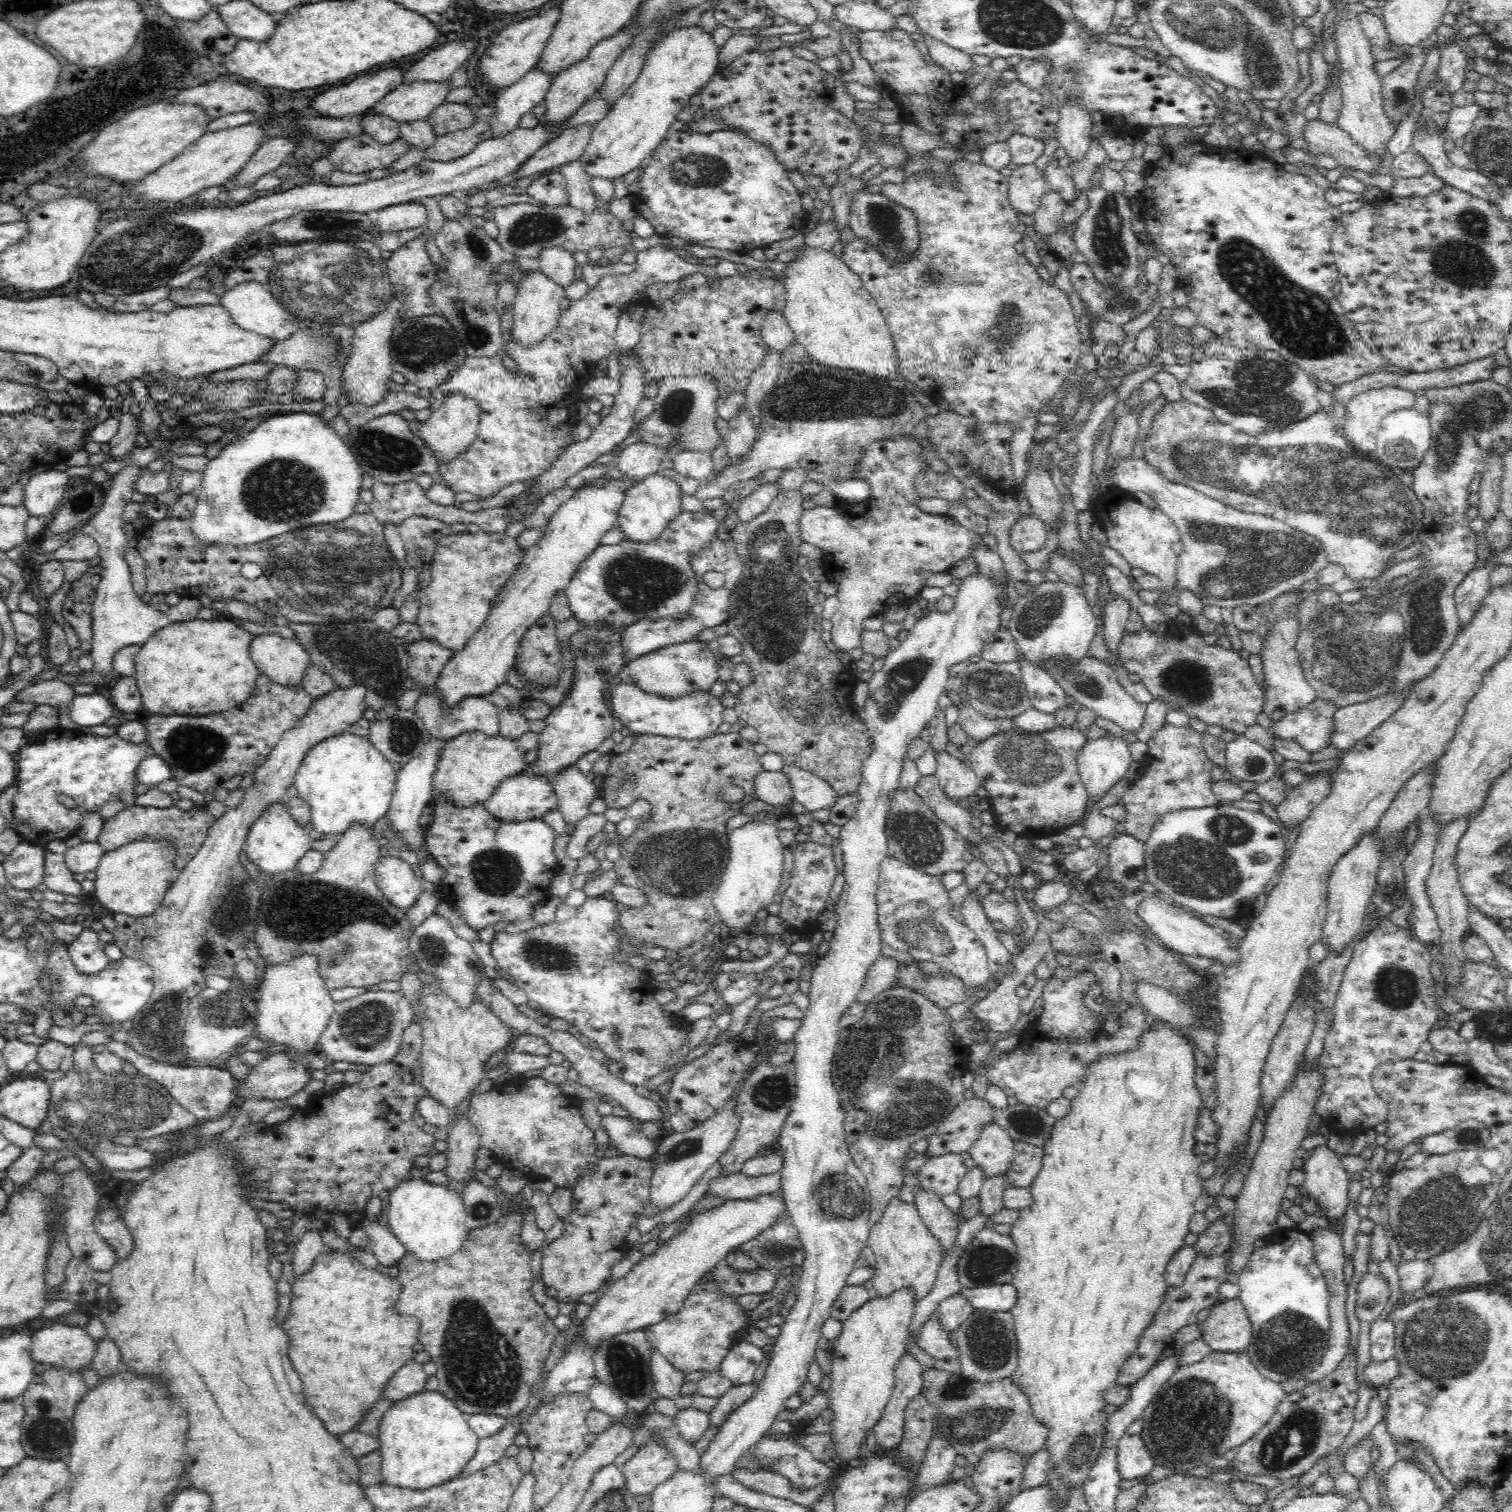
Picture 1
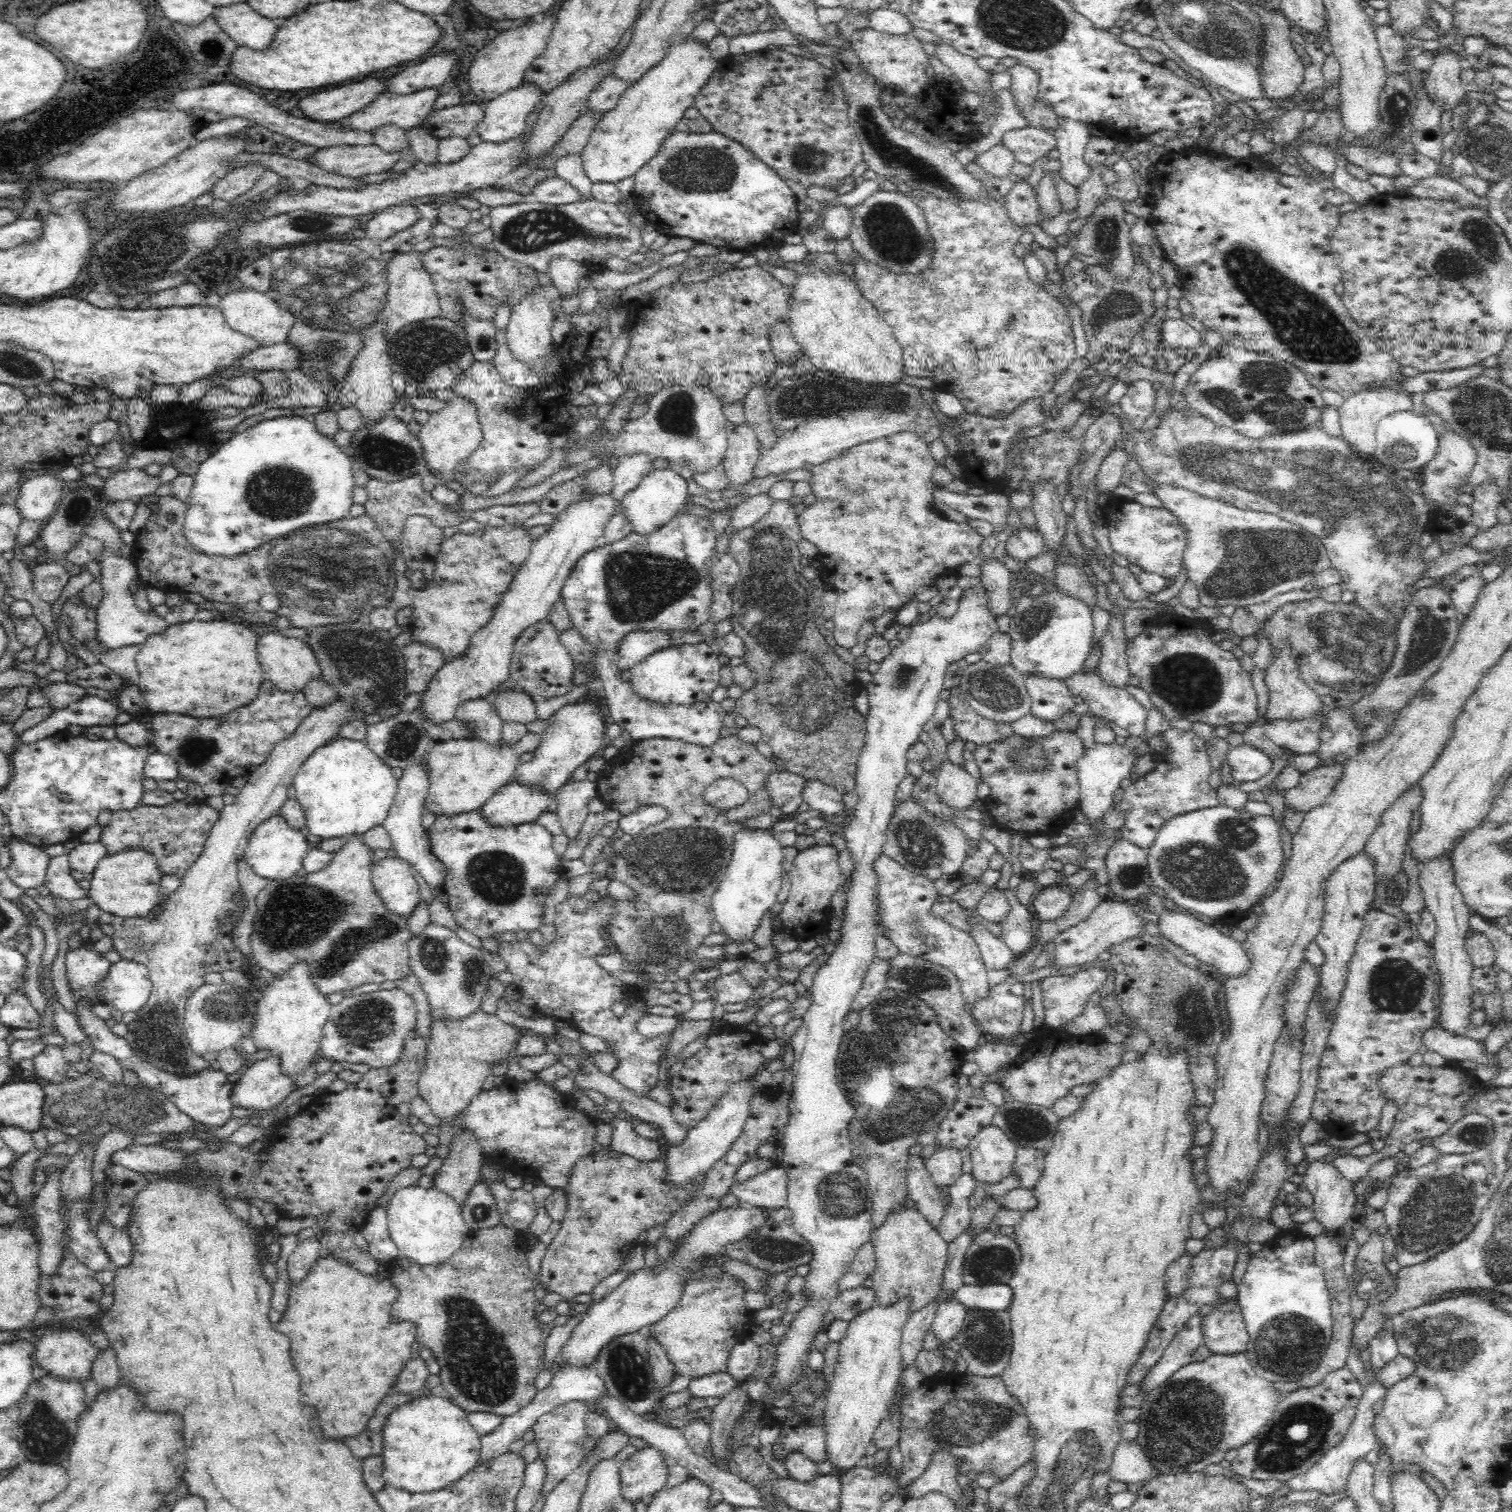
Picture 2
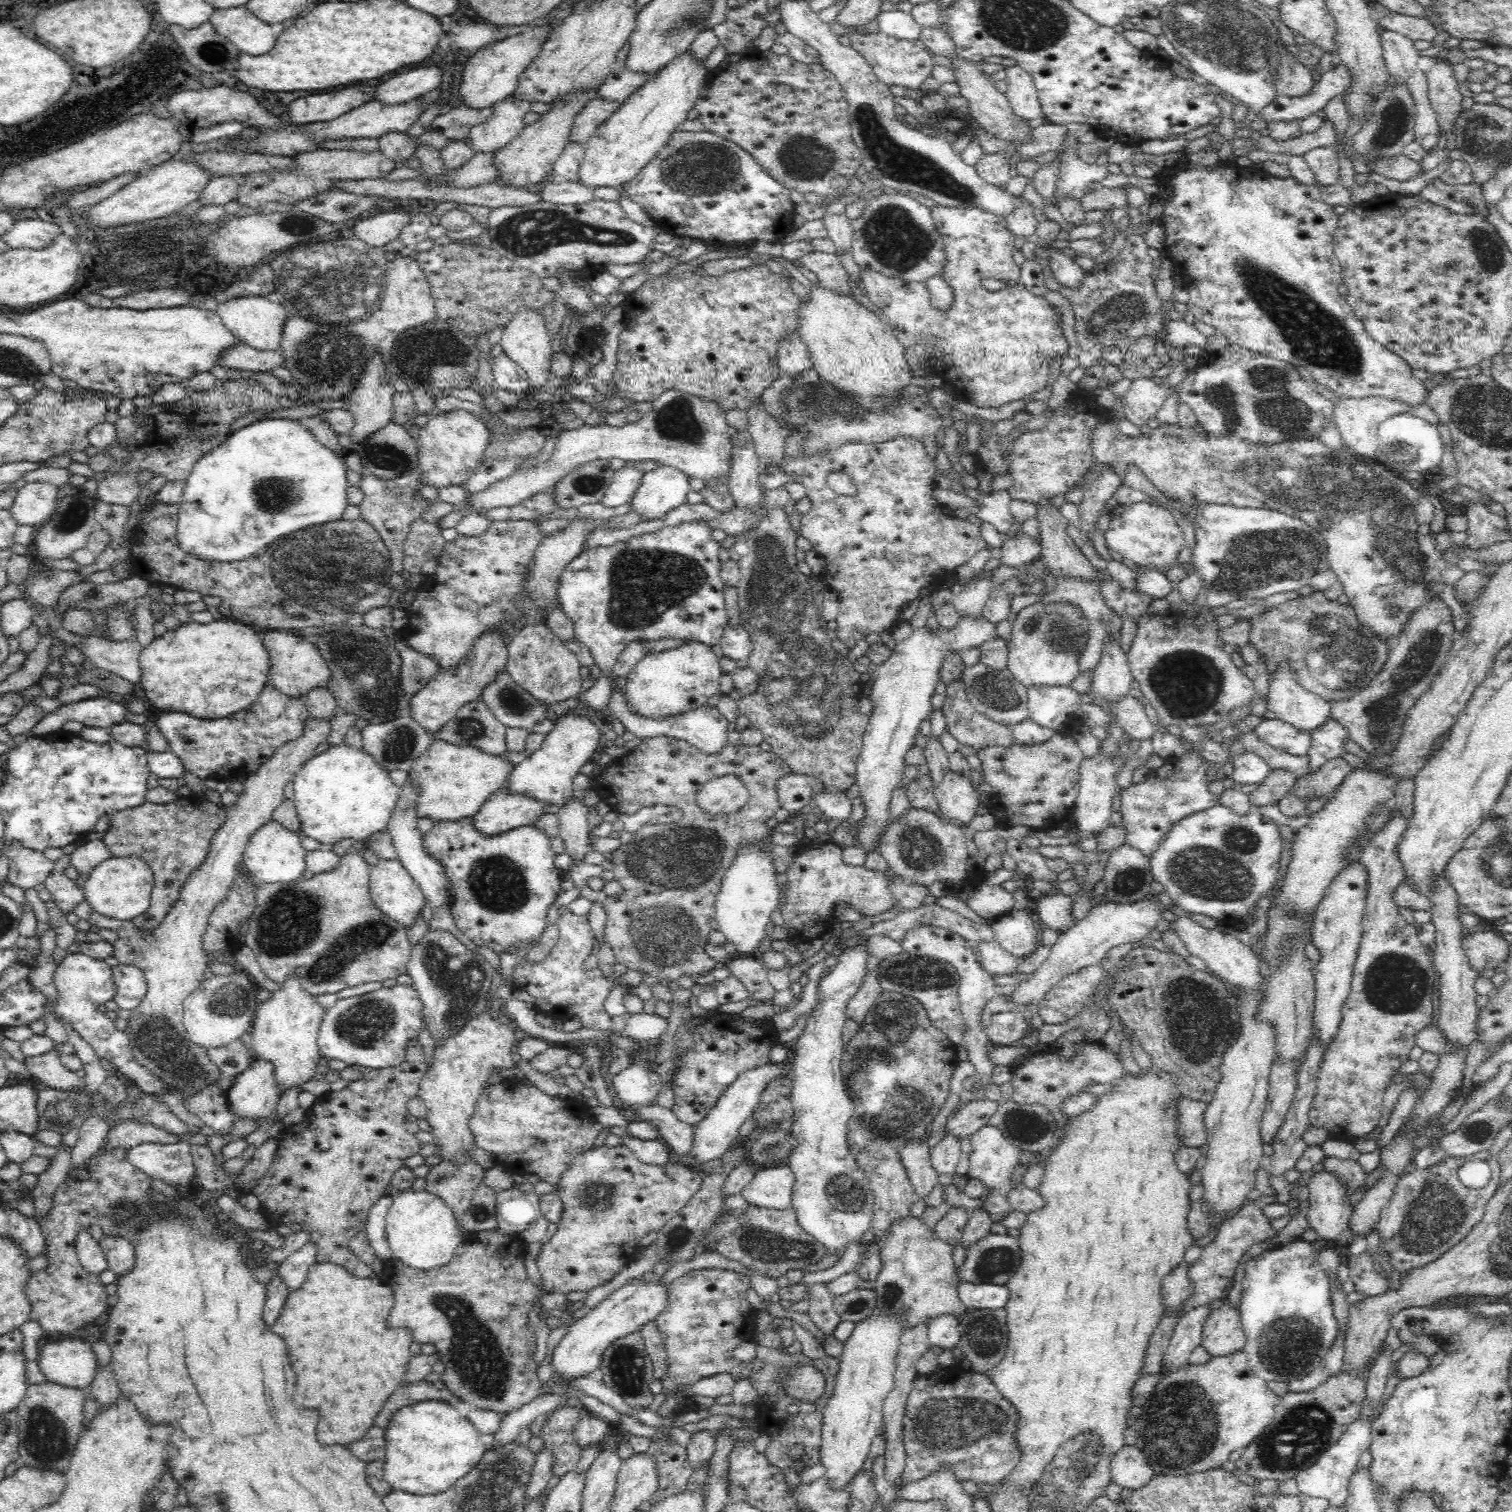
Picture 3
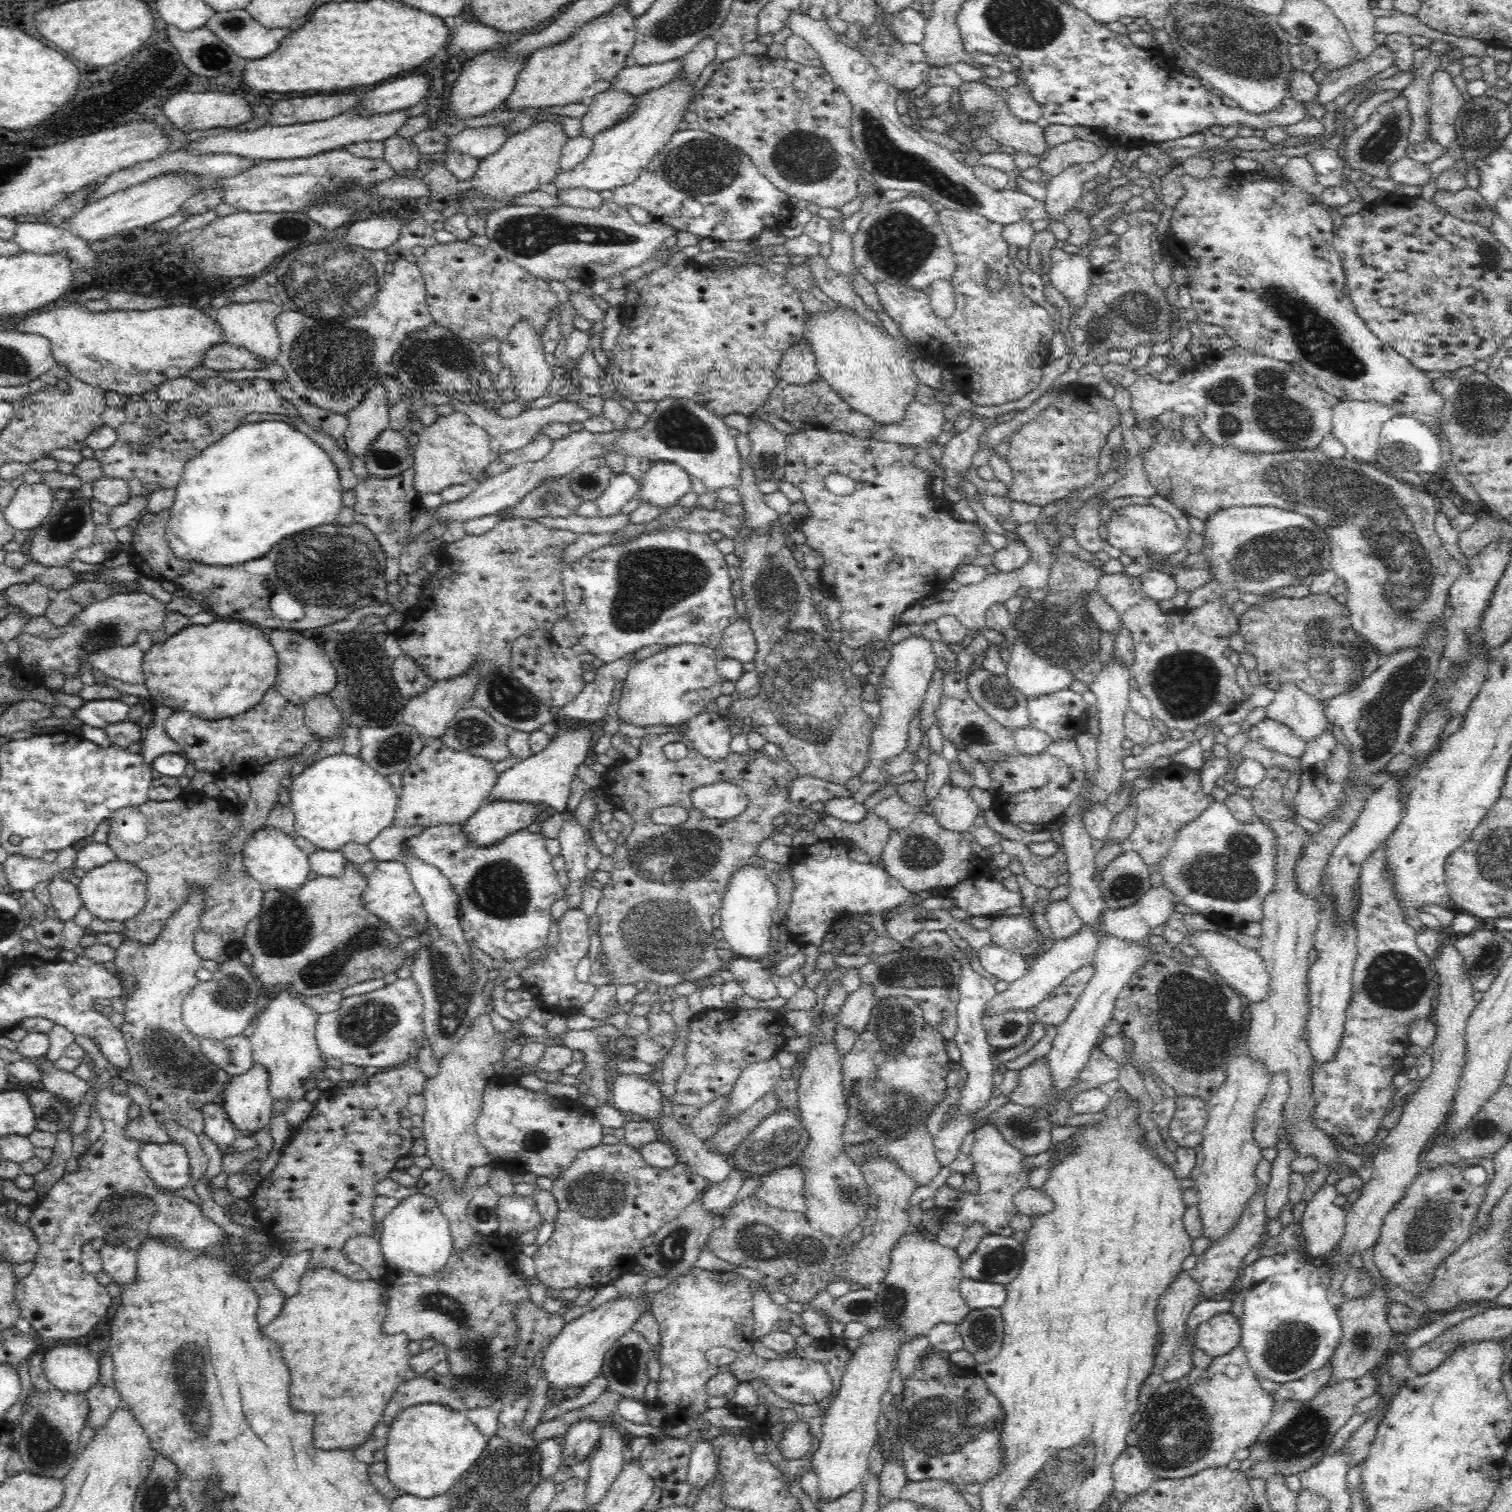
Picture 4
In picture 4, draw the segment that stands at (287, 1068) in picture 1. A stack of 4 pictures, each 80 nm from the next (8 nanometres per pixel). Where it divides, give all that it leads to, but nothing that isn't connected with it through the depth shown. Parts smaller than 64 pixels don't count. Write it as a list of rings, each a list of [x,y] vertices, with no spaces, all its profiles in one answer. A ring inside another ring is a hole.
[[[253,1063],[250,1070],[231,1077],[223,1094],[223,1107],[234,1129],[241,1130],[243,1136],[252,1136],[255,1130],[269,1124],[273,1115],[274,1099],[269,1089],[269,1074],[266,1067]]]

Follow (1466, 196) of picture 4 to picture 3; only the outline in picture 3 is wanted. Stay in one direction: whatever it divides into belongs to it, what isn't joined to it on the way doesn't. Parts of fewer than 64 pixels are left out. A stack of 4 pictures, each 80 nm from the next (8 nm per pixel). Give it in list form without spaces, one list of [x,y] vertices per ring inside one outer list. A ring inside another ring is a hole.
[[[1442,178],[1430,181],[1418,196],[1432,202],[1434,205],[1444,206],[1454,213],[1480,215],[1487,217],[1487,210],[1481,186],[1475,183],[1460,185],[1446,184]]]

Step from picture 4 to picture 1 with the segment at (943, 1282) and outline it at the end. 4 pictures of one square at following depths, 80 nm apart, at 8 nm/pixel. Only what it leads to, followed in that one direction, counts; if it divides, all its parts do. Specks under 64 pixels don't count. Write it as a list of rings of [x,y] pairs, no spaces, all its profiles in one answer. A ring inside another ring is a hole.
[[[895,1197],[884,1215],[871,1225],[867,1245],[871,1248],[876,1262],[871,1280],[878,1296],[886,1298],[890,1292],[911,1287],[917,1301],[928,1295],[934,1287],[941,1266],[942,1248],[938,1239],[926,1229],[914,1202],[904,1203]]]

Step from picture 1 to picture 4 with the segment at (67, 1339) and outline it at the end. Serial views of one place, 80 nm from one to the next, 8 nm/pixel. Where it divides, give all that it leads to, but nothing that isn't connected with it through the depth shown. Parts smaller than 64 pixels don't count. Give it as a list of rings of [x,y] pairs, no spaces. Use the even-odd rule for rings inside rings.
[[[85,1345],[52,1347],[44,1352],[41,1366],[48,1382],[58,1391],[87,1392],[98,1382],[98,1359]]]

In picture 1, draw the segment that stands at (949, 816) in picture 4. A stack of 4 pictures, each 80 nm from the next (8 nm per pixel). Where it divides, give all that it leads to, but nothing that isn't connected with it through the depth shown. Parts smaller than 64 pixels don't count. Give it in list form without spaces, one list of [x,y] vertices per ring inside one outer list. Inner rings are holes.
[[[945,750],[935,753],[937,778],[942,791],[952,801],[957,802],[974,795],[981,787],[981,781],[964,761],[950,756]]]

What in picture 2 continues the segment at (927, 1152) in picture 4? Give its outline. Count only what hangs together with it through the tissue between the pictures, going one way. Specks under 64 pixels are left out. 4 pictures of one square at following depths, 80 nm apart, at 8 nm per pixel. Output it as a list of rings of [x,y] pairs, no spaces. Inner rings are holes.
[[[909,1156],[907,1190],[916,1203],[916,1211],[936,1229],[946,1216],[947,1206],[941,1200],[940,1189],[937,1188],[926,1171],[920,1156]]]

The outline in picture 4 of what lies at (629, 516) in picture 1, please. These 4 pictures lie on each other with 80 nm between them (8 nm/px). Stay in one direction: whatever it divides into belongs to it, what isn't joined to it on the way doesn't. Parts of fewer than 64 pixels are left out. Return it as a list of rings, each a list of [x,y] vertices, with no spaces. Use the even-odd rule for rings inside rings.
[[[655,462],[642,474],[637,494],[640,502],[666,509],[691,491],[691,479],[680,465]]]

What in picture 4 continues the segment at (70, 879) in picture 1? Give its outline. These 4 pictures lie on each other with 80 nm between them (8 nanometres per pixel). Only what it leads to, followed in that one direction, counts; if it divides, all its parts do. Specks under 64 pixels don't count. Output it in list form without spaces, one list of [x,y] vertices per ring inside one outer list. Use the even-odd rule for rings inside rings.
[[[60,875],[54,876],[48,883],[51,904],[58,913],[59,920],[74,918],[82,906],[82,899],[78,887],[69,880],[61,879]]]

